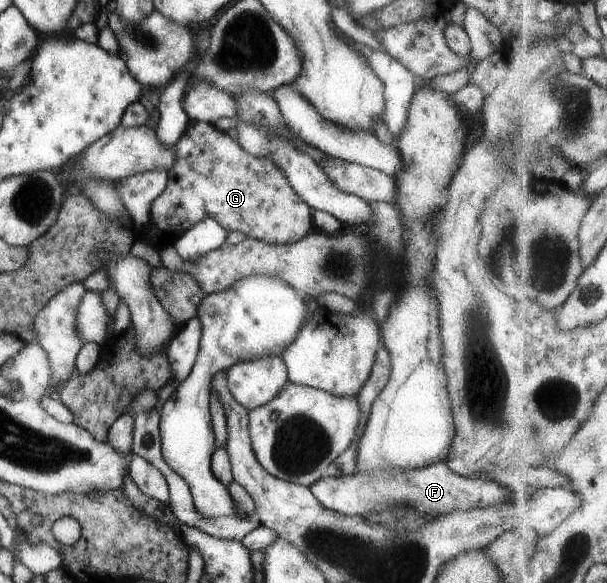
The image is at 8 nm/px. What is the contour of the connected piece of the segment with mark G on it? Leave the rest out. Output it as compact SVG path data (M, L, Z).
M189 120L174 149L176 161L166 172L165 188L151 201L147 228L136 233L136 239L151 244L160 252L203 217L213 217L227 232L239 231L249 239L271 244L294 243L309 232L312 210L293 192L282 170L268 158L255 158L247 154L236 139L215 125Z

